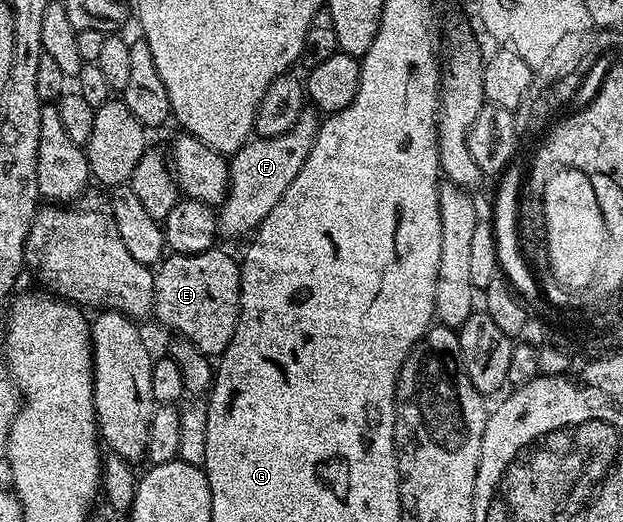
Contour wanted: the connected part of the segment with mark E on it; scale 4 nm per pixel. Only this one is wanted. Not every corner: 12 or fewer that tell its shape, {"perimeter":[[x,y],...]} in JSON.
{"perimeter":[[171,253],[154,318],[218,357],[239,320],[237,259]]}

